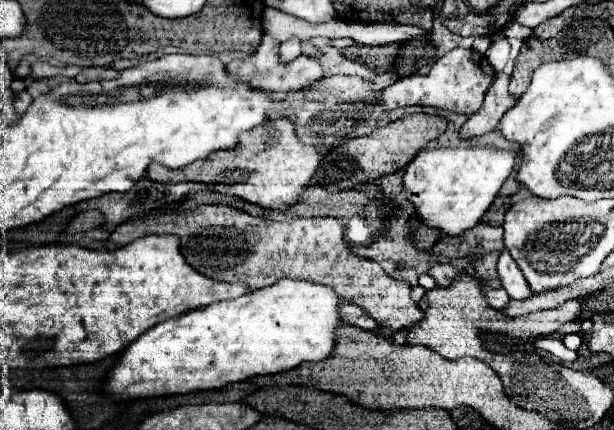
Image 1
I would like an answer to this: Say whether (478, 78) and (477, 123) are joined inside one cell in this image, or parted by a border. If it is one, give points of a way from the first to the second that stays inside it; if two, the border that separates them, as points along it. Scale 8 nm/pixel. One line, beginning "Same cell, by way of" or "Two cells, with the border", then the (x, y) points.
Two cells, with the border (468, 116), (476, 113), (477, 109), (483, 104), (485, 93), (490, 88), (496, 73)

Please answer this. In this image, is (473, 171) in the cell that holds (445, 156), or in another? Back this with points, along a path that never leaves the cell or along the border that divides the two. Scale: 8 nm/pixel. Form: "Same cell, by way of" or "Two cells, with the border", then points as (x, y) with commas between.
Same cell, by way of (460, 165)

